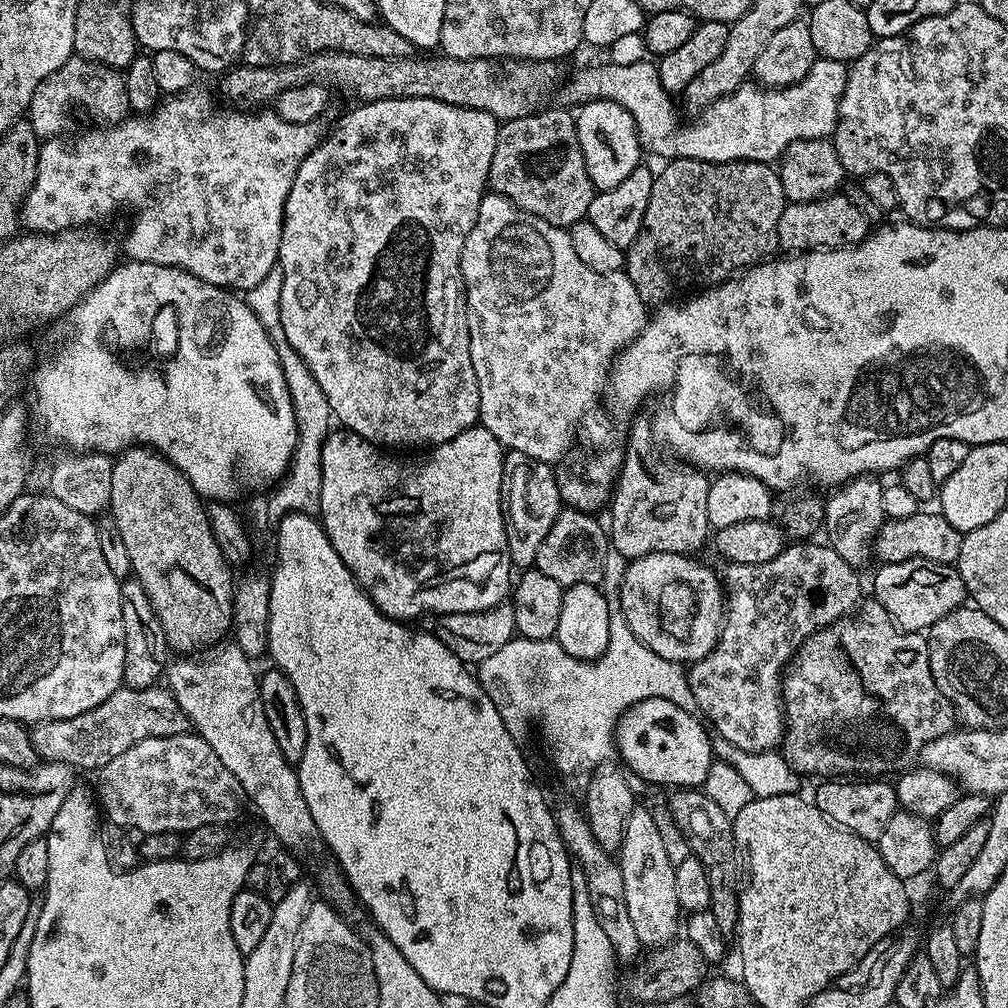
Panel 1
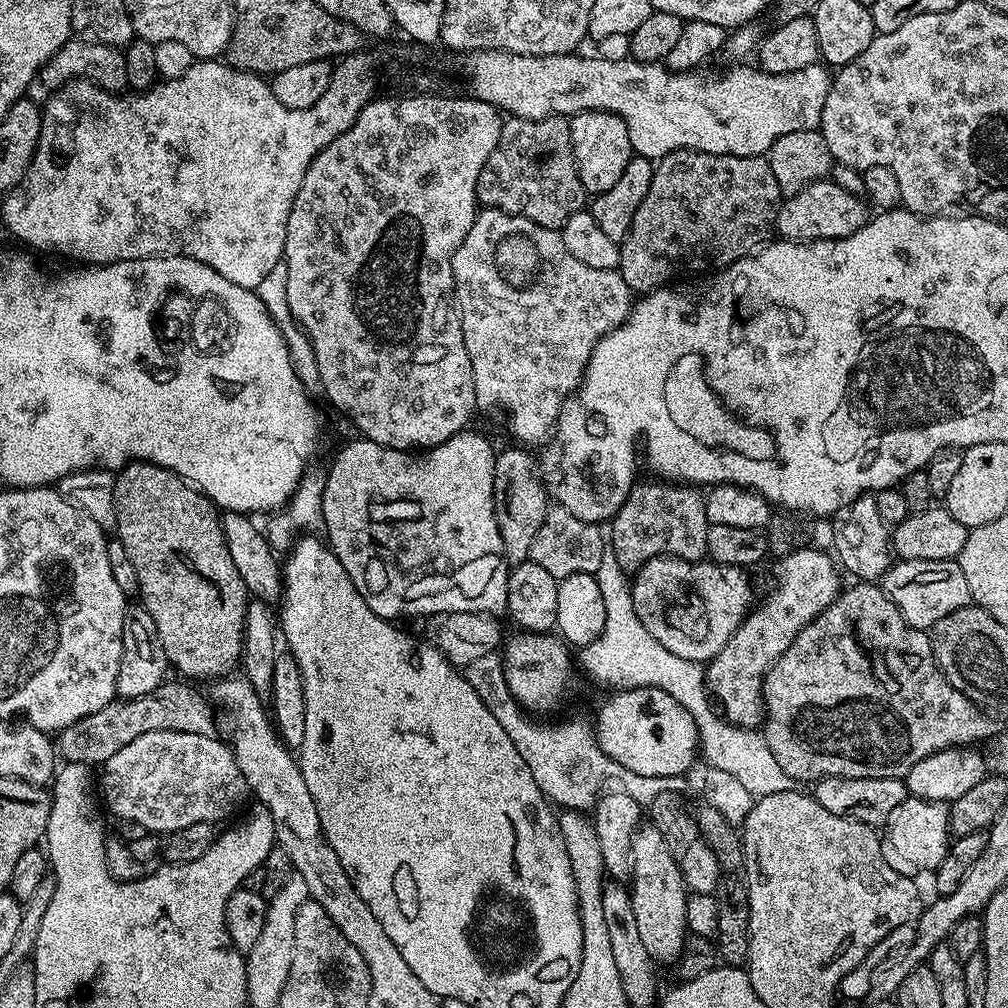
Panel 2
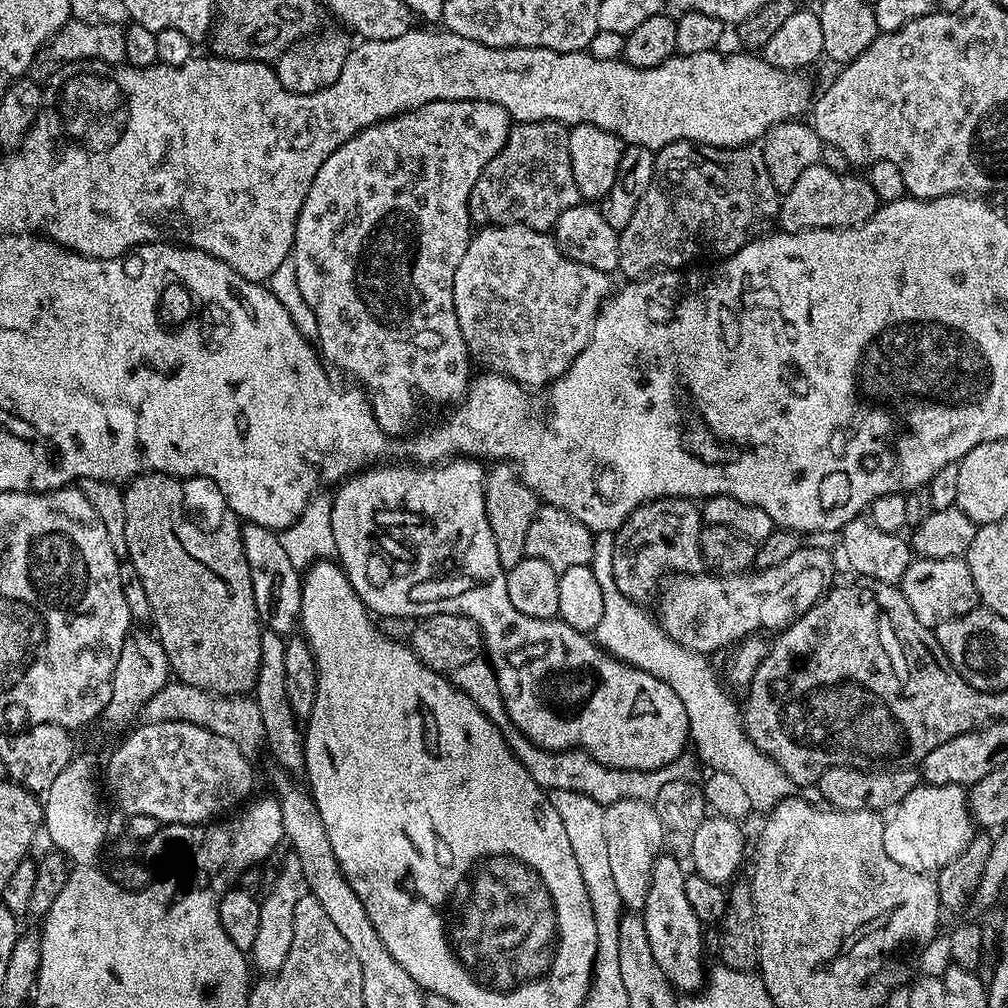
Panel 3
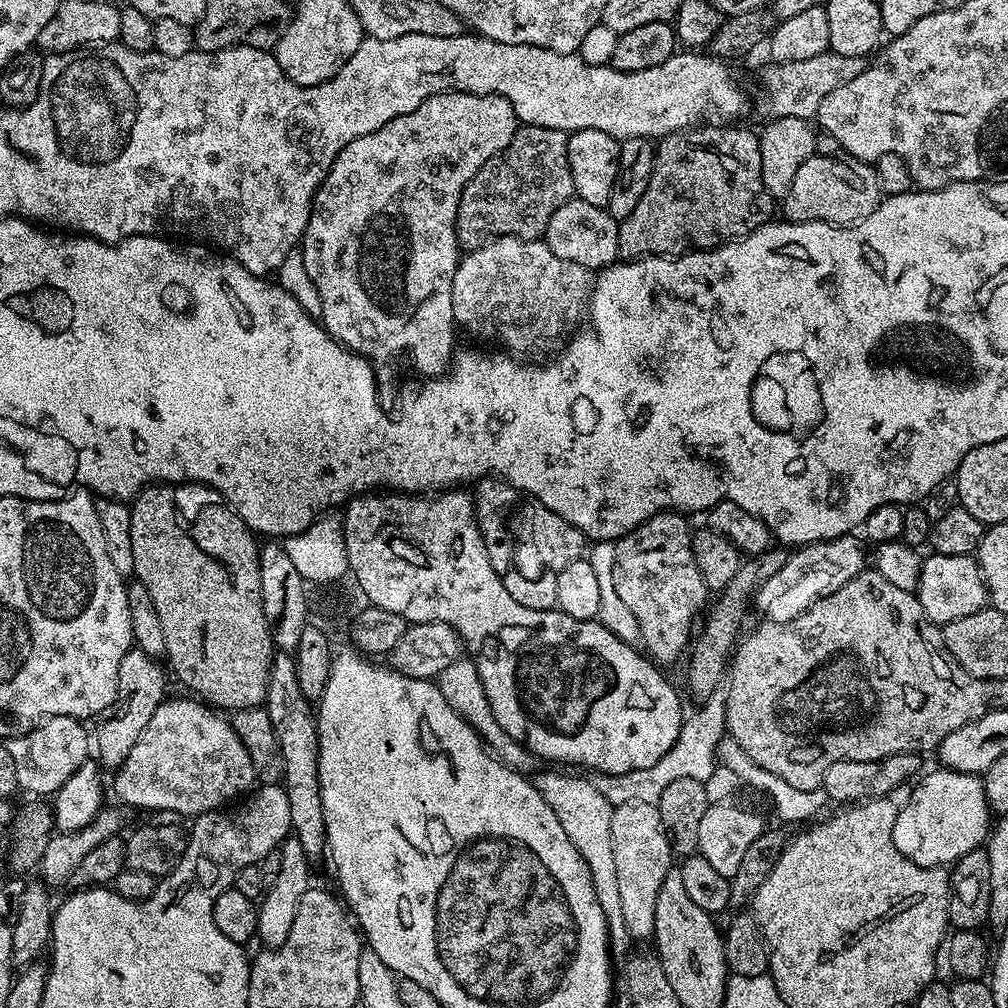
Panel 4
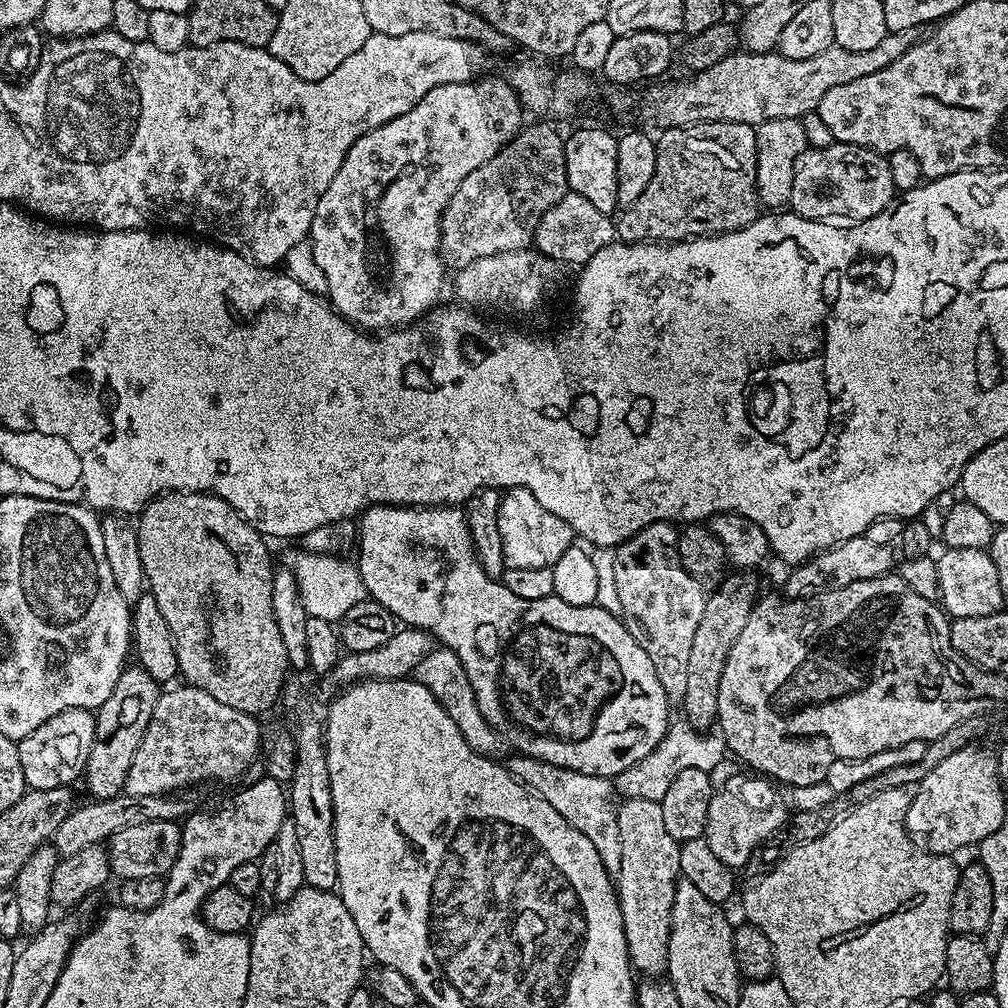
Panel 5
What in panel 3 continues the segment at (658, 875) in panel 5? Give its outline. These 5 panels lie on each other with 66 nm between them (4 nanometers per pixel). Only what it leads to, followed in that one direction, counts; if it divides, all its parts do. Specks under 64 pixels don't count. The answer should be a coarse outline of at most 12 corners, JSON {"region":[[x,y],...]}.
{"region":[[651,803],[604,809],[606,851],[625,909],[643,909],[664,848]]}

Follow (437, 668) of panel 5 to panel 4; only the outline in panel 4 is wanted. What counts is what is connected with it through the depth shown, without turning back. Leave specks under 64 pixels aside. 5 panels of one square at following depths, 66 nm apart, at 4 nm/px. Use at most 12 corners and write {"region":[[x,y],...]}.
{"region":[[470,658],[438,675],[442,698],[498,762],[521,774],[538,765],[494,718]]}

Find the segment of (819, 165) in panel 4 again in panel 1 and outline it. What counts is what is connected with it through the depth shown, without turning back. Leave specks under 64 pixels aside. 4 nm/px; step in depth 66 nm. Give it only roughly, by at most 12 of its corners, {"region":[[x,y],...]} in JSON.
{"region":[[841,194],[785,203],[778,242],[789,253],[850,248],[866,217]]}

